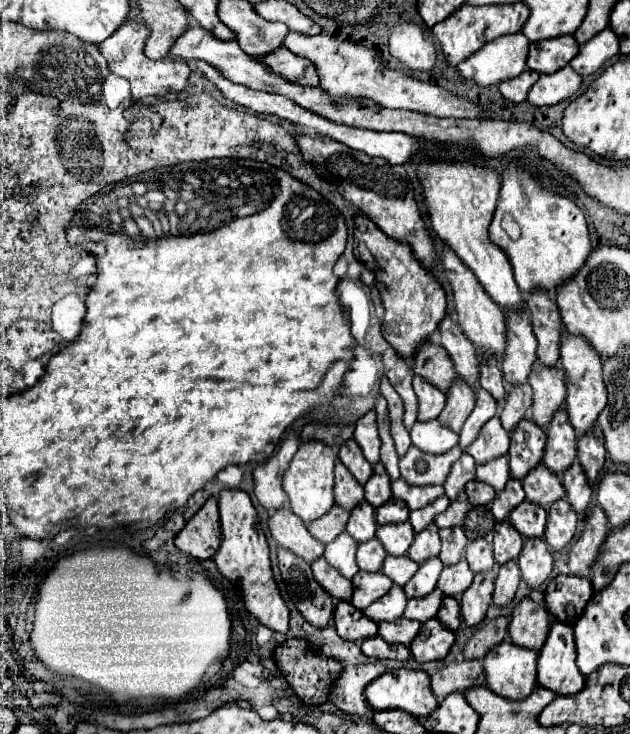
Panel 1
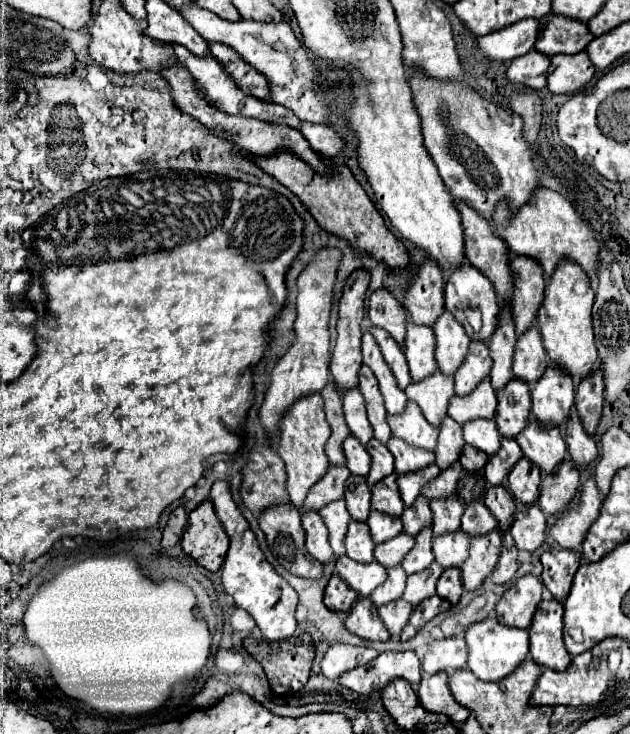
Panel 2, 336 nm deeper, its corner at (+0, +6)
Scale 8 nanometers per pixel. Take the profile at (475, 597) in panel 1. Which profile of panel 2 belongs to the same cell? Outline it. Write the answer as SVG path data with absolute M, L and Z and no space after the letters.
M500 530L484 534L480 538L470 538L470 556L462 566L462 582L466 590L476 590L486 576L492 574L500 558L502 536Z

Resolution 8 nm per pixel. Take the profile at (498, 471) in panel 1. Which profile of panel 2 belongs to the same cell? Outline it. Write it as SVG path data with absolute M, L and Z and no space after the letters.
M476 420L468 422L464 428L464 440L466 444L474 446L476 450L482 450L486 456L494 456L500 450L500 432L494 420Z

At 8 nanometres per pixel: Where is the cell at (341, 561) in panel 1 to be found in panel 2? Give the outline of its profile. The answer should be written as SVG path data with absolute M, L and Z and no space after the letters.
M336 500L328 506L324 506L318 514L326 522L326 528L330 530L330 546L334 550L334 556L336 558L344 556L346 554L344 538L346 538L346 532L348 532L348 522L352 520L346 506L344 506L344 500Z

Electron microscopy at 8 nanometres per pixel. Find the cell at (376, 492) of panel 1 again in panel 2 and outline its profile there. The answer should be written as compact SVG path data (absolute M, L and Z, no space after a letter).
M372 438L372 442L368 442L368 452L372 456L372 468L368 472L368 486L376 486L376 482L384 480L388 474L394 472L394 458L392 454L386 450L386 446L382 442L378 442L376 438Z

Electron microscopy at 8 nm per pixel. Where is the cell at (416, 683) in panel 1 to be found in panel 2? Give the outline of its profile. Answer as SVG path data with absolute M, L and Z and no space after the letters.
M382 652L372 664L354 668L340 676L340 684L358 694L380 692L392 680L408 680L410 684L418 684L422 680L420 660L414 652Z

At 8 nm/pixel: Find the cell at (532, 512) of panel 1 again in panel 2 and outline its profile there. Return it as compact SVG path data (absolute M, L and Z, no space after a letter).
M522 458L522 460L512 468L512 474L508 474L508 482L510 482L510 492L512 492L514 498L520 500L522 504L534 504L534 502L538 500L542 474L540 474L540 470L536 470L536 466L532 466L532 462L528 462L526 458Z

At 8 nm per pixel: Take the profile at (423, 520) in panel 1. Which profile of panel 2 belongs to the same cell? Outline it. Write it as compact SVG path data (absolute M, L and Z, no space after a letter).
M428 466L428 470L418 470L416 474L406 474L404 478L398 478L398 486L400 486L400 494L404 498L404 506L412 506L416 502L416 498L422 494L422 488L434 480L440 474L438 466Z

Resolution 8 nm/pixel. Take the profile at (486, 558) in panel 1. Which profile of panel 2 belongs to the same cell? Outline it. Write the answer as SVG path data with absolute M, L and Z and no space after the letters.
M470 502L462 518L462 532L466 536L484 536L498 526L496 518L486 510L482 502Z

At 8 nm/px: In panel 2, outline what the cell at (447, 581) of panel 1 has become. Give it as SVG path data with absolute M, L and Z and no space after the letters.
M462 530L456 534L446 534L444 538L434 540L434 558L442 568L460 568L468 558L470 540Z

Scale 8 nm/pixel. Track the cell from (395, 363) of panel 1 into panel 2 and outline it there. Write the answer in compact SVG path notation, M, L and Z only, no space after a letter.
M376 326L370 328L370 334L376 338L382 354L384 354L386 364L390 366L390 370L394 372L394 376L396 376L396 380L398 380L400 390L406 390L406 388L408 388L408 382L412 382L412 378L410 378L410 372L408 372L406 356L404 356L404 352L400 350L398 342L396 342L386 330L376 328Z

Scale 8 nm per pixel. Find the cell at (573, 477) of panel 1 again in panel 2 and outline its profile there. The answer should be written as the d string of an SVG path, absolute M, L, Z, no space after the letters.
M576 412L570 416L570 420L564 426L564 440L566 440L568 454L570 454L570 460L574 462L574 466L586 468L588 464L596 462L596 458L598 458L596 442L584 432L582 422L576 416Z

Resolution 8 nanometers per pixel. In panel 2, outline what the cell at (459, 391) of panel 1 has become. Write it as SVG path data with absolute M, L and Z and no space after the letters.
M444 312L436 320L434 334L438 340L438 344L436 344L438 368L444 376L454 376L468 354L470 338L464 332L464 328L448 312Z

